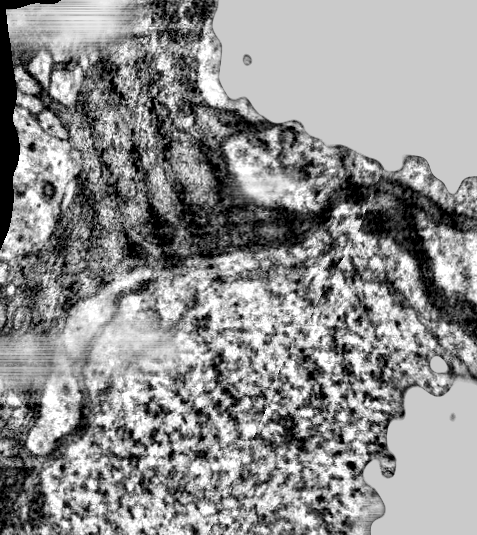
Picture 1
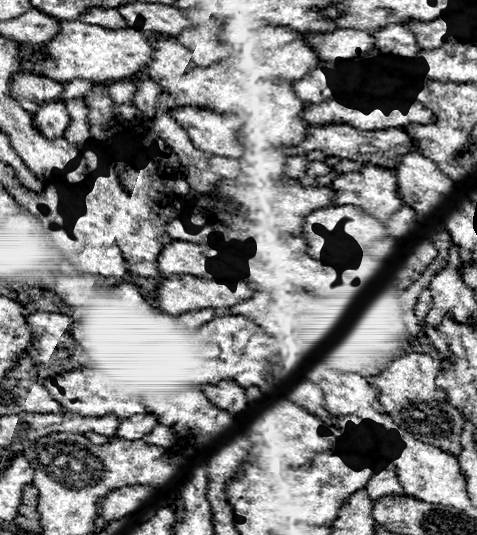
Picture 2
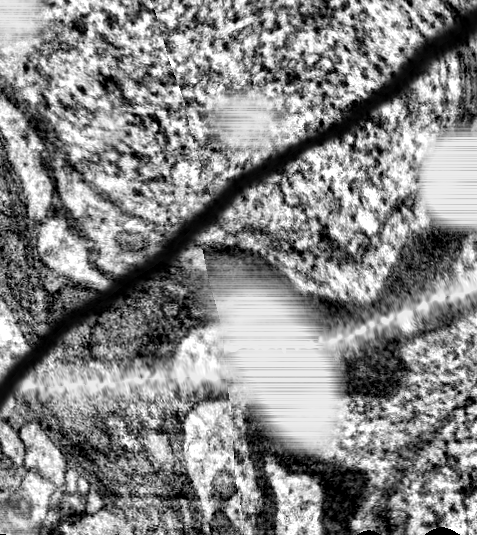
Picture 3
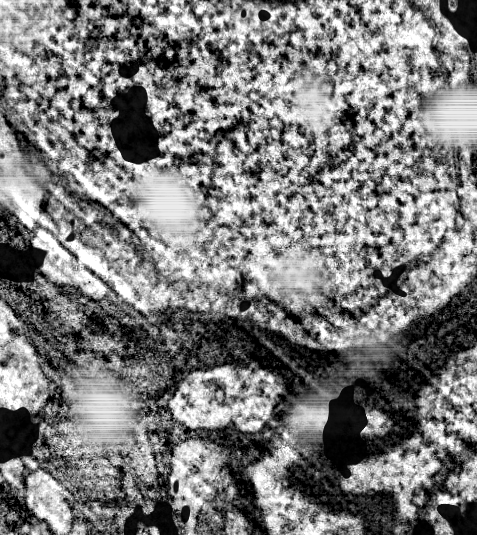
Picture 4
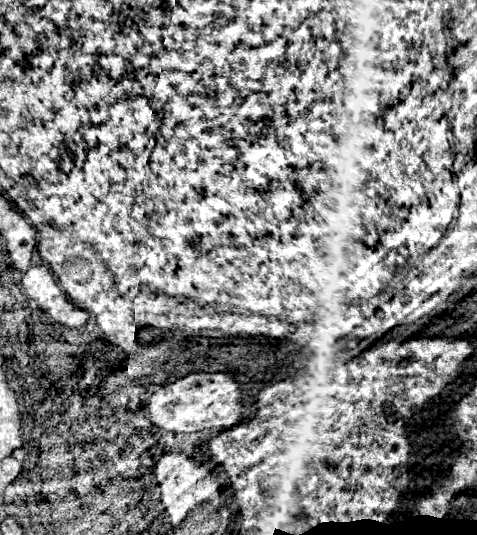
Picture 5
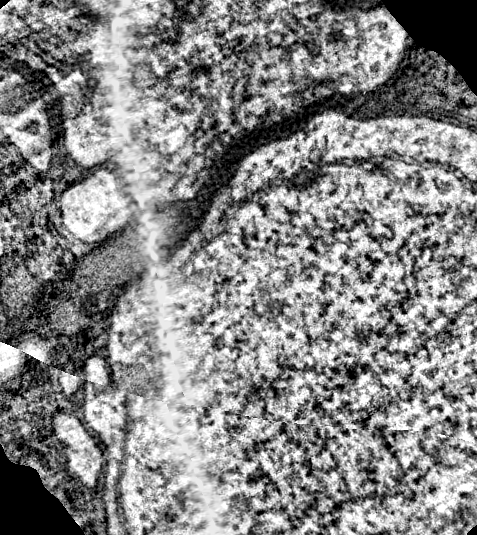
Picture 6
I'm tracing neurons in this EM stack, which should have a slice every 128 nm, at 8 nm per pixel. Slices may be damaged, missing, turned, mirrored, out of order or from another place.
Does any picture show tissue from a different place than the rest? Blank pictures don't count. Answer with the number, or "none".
2

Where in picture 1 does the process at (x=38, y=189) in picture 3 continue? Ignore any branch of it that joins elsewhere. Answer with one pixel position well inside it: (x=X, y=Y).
(x=61, y=407)

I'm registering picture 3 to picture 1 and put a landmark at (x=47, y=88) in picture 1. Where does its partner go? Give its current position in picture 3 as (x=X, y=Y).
(x=18, y=434)

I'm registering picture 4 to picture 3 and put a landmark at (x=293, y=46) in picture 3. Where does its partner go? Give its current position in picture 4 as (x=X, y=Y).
(x=277, y=85)

